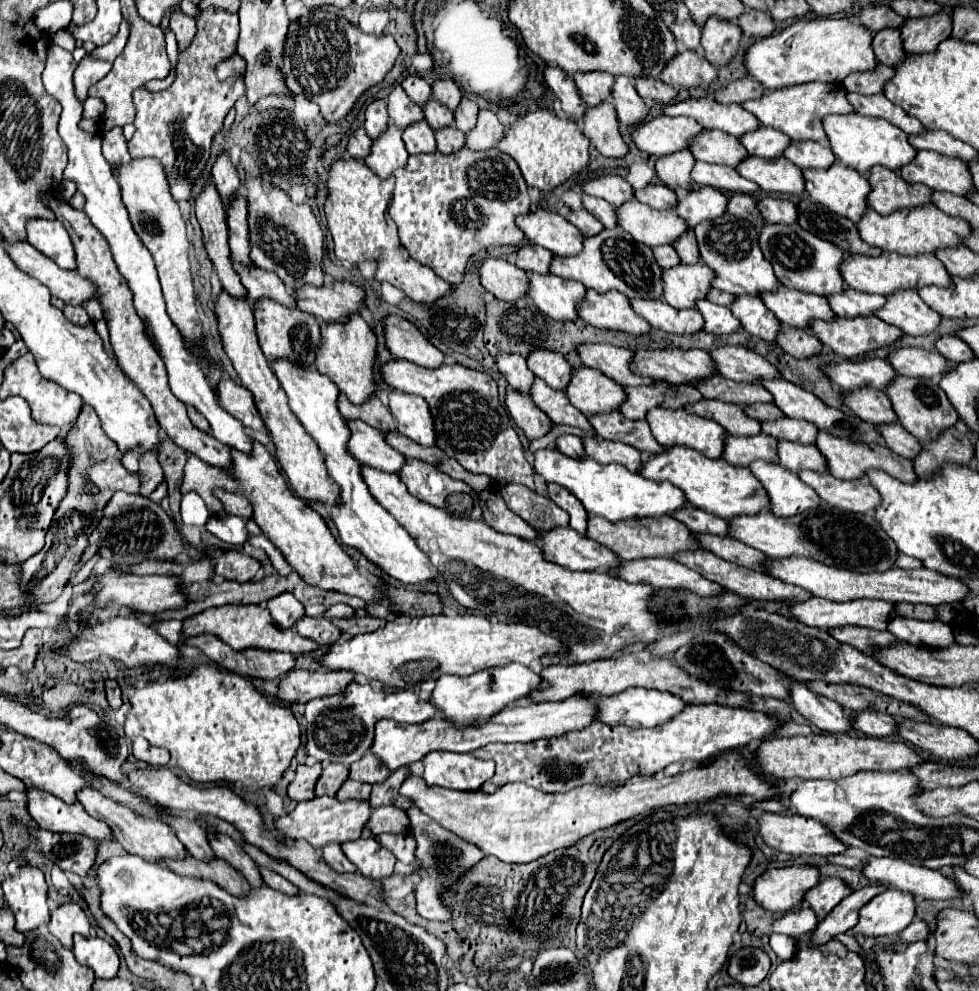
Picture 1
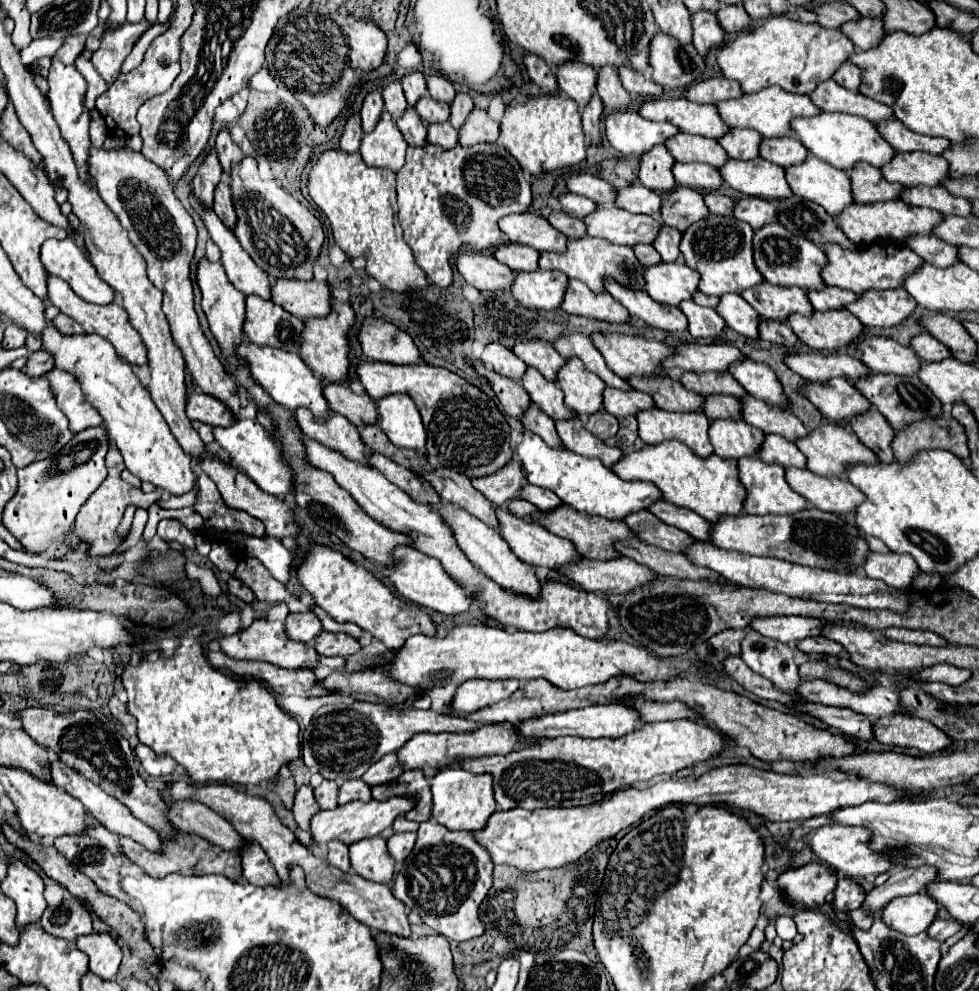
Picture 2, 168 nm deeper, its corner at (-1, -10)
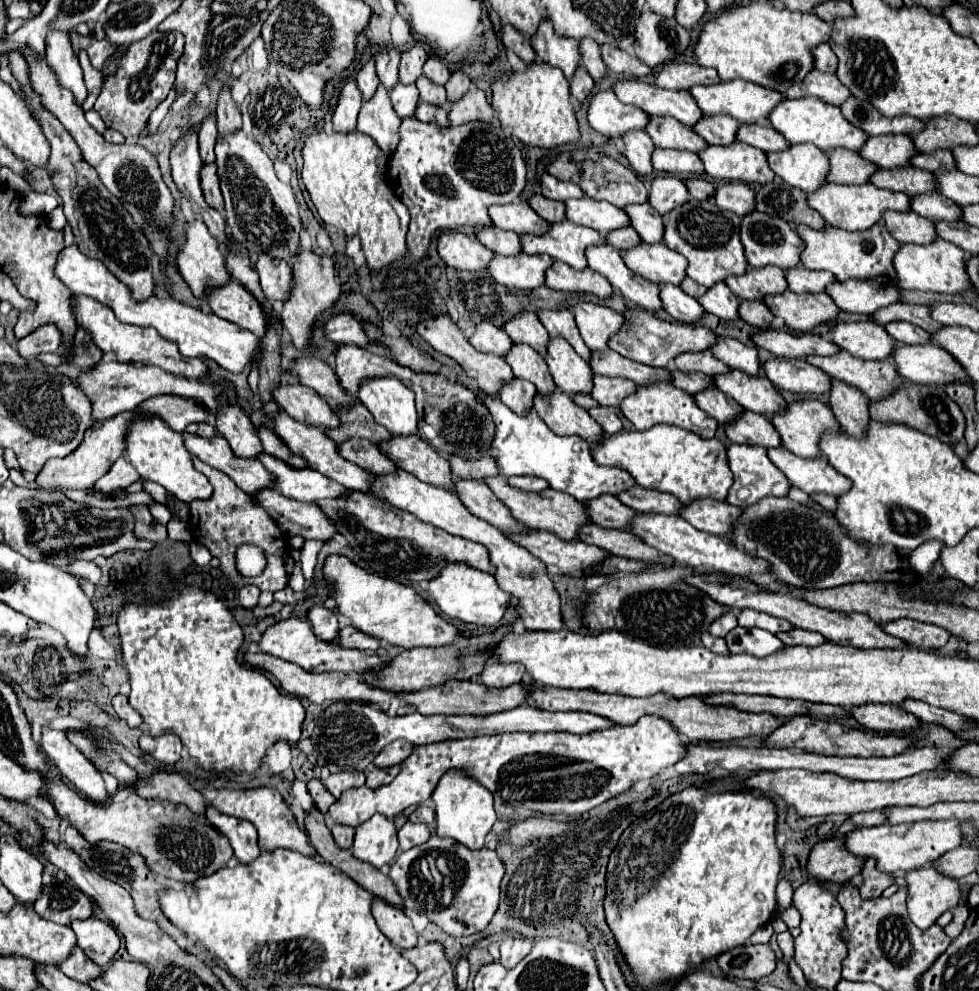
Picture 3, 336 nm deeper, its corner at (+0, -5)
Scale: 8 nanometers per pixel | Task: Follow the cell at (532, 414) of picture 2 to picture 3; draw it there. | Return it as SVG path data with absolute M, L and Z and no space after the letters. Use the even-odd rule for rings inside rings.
M513 378L511 382L503 384L501 390L499 390L499 396L501 396L501 402L505 406L509 406L513 412L517 414L523 414L525 410L531 410L533 408L533 396L537 394L535 386L527 380L521 380L521 378Z

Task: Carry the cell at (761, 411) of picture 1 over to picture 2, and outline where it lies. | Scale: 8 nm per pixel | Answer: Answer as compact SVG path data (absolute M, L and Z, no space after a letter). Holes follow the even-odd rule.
M706 397L702 409L710 419L742 419L742 403L736 397Z

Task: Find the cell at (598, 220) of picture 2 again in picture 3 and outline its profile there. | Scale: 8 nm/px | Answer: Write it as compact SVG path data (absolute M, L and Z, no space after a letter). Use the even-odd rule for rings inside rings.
M591 198L567 200L565 202L565 216L575 224L597 230L599 234L607 234L611 230L629 226L629 218L621 208L611 206L609 202L591 200Z

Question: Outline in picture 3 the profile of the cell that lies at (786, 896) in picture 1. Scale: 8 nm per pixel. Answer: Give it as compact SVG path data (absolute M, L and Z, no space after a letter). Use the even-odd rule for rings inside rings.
M837 832L829 840L815 844L809 856L807 870L819 882L839 882L845 884L863 870L865 858L851 854L843 846L843 834Z

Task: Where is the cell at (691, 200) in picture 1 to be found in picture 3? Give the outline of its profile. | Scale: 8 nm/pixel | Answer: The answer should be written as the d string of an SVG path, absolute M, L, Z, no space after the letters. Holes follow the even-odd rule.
M659 176L655 180L651 180L651 188L649 188L649 204L663 216L669 210L673 210L675 206L683 204L689 198L687 186L683 180L675 178L675 176Z

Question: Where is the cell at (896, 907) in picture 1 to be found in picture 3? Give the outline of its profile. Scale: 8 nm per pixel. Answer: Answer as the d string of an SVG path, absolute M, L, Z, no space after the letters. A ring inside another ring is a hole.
M923 866L917 870L911 870L905 874L907 878L907 888L909 888L909 896L907 896L907 908L909 908L909 918L917 928L927 928L931 924L935 924L935 920L945 912L951 910L959 904L961 900L961 886L955 878L947 878L943 876L935 866Z

